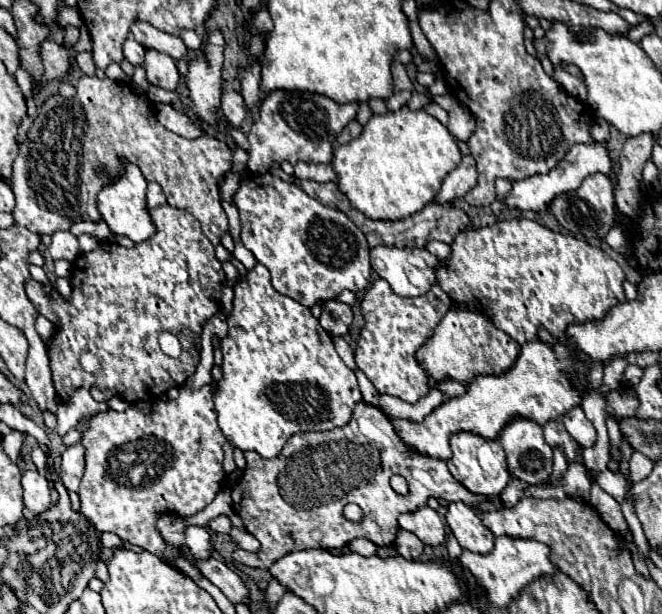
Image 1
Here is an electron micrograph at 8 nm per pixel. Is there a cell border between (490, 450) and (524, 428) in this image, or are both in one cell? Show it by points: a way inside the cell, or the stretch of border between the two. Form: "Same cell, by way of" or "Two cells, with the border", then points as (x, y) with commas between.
Two cells, with the border (497, 439), (498, 442), (503, 446), (503, 449), (505, 450), (511, 478)

